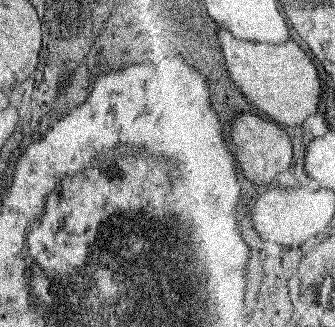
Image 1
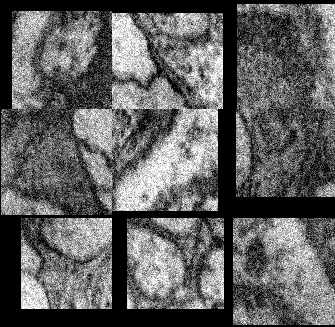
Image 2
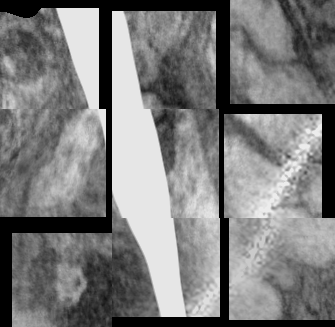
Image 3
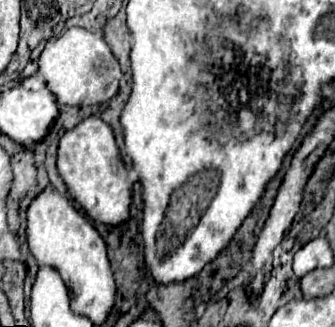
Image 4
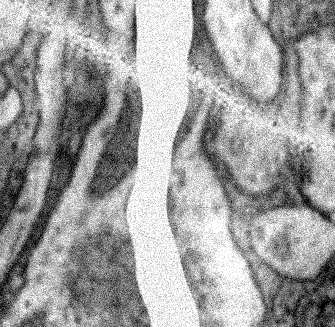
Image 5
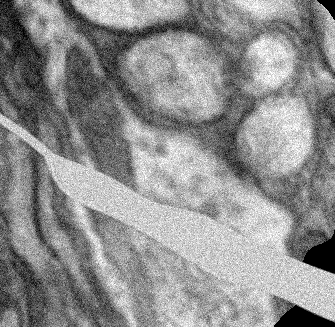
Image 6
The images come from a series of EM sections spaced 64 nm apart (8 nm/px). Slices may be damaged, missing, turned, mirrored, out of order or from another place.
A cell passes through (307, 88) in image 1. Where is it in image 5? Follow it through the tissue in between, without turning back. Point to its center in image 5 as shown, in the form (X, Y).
(247, 49)

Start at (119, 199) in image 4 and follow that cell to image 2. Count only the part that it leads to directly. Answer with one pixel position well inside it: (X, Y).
(158, 266)

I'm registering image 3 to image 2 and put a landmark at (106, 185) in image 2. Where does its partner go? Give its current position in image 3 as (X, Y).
(255, 81)

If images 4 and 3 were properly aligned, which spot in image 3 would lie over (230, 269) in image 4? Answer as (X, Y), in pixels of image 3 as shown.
(59, 116)

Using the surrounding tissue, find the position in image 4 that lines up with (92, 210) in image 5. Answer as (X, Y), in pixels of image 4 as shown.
(236, 138)

